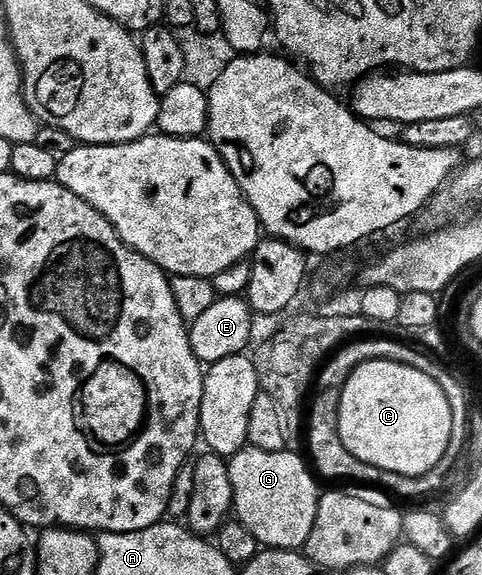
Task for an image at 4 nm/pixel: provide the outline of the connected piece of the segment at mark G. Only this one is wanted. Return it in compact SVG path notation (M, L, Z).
M245 446L228 460L235 519L246 526L265 549L303 549L310 538L310 530L314 530L322 492L316 489L317 477L309 461L292 451L267 452Z

